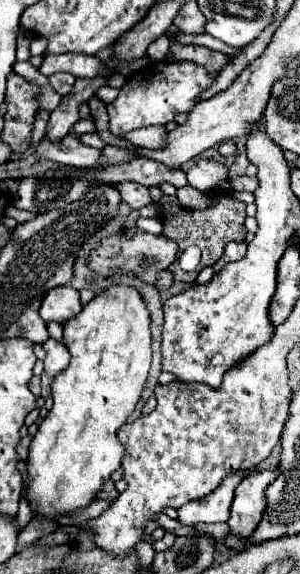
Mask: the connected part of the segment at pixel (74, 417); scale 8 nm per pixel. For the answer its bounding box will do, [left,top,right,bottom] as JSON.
[25,285,151,521]

